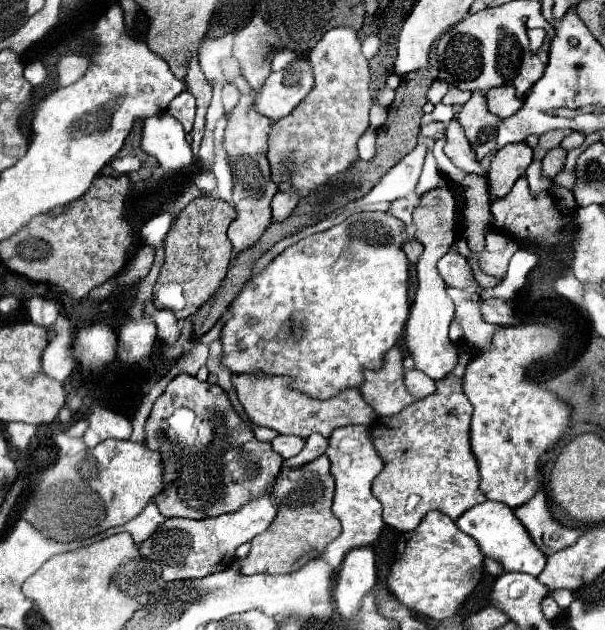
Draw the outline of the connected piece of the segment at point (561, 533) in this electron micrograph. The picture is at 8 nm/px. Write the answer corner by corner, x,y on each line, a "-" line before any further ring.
541,489
535,493
535,499
529,499
525,505
517,507
513,513
525,525
525,529
531,533
533,541
547,555
573,545
579,539
579,535
583,533
581,529
563,527
561,523
557,523
553,519
553,515
549,513
549,507
547,507
545,493

